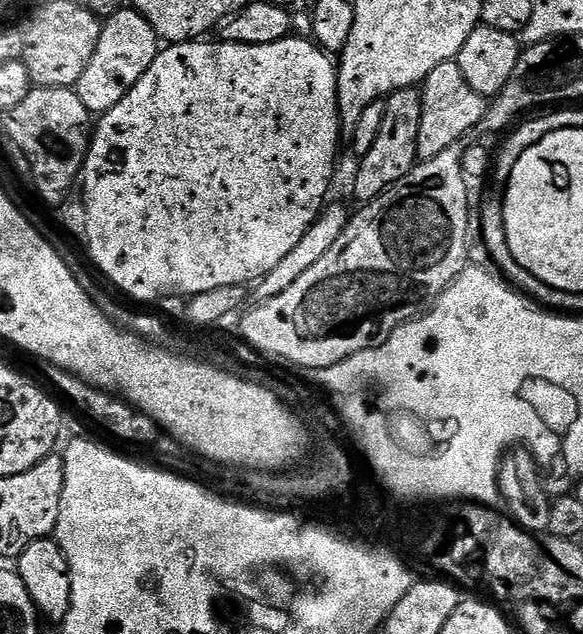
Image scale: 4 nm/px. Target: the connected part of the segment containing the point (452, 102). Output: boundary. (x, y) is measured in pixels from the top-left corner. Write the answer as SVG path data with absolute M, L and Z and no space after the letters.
M458 62L437 65L433 73L421 84L423 108L421 109L421 133L417 137L417 149L423 159L437 157L449 145L460 142L474 127L478 128L487 112L488 100L469 89L465 73L461 73Z

